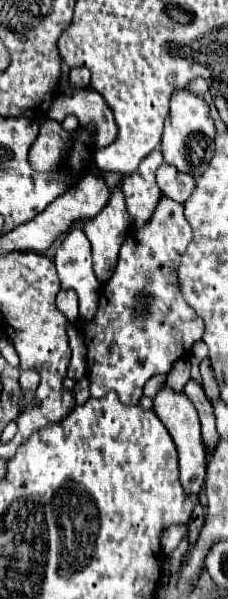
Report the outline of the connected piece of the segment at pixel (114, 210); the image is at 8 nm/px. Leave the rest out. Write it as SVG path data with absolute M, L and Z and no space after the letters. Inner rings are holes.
M121 186L113 188L107 206L91 220L83 222L83 232L91 242L93 250L93 270L97 274L99 286L109 282L113 276L117 254L125 234L129 234L129 214L125 208Z

